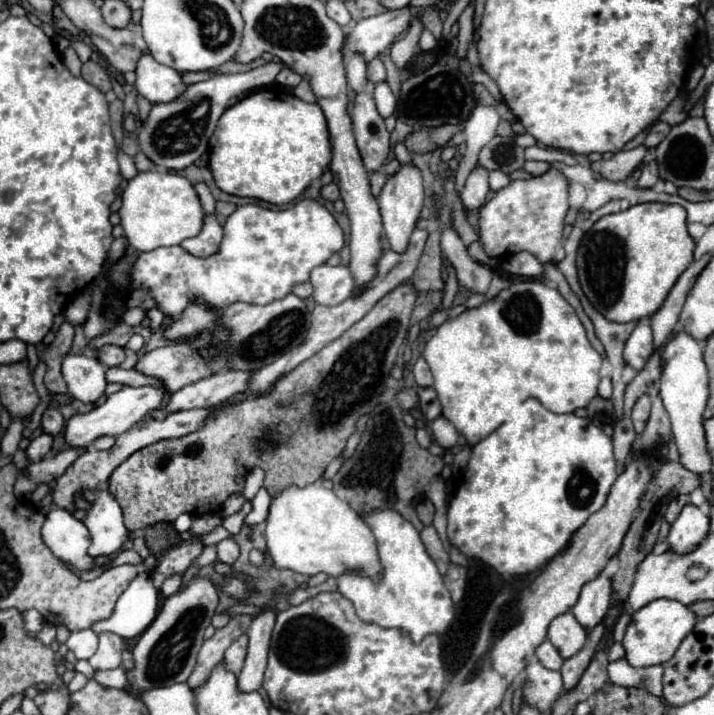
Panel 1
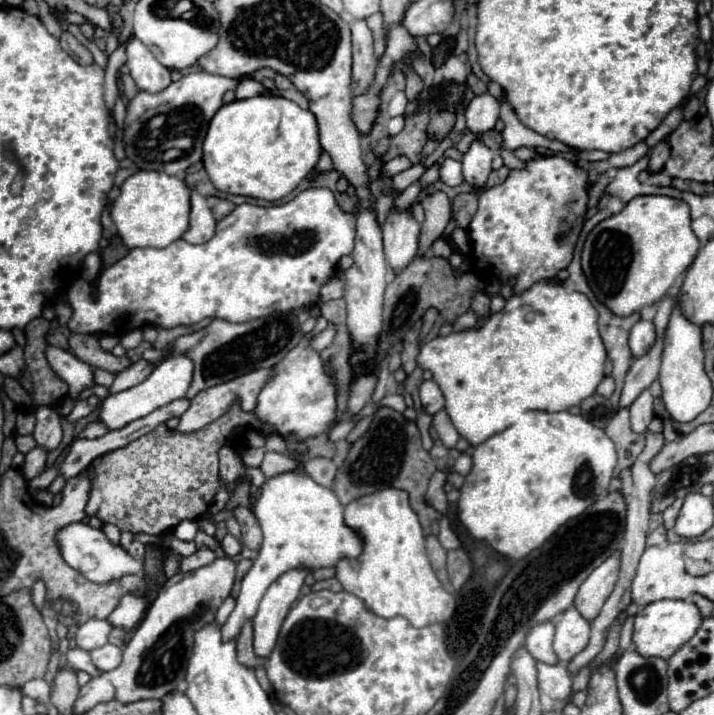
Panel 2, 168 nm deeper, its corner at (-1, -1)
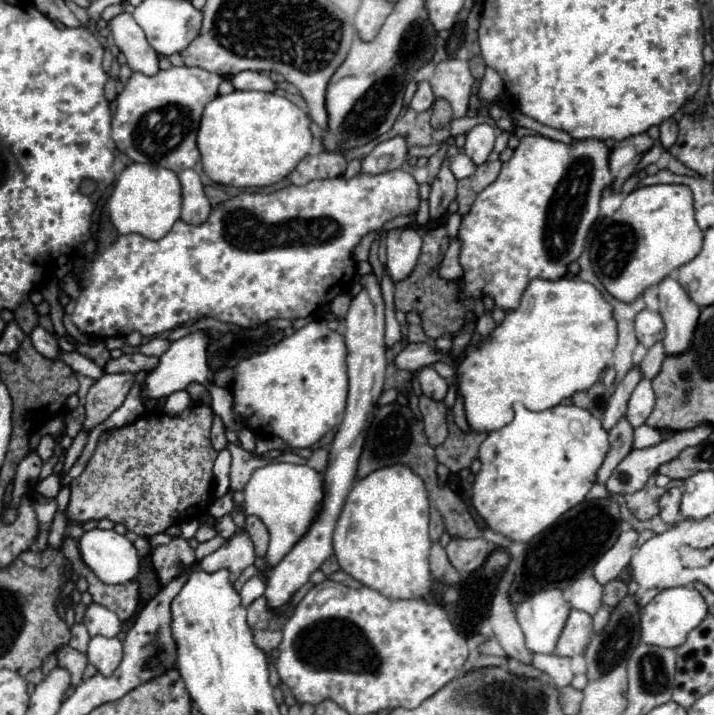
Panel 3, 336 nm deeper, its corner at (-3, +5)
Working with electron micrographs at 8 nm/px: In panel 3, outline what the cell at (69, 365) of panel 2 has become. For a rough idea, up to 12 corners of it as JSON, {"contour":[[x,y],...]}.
{"contour":[[36,326],[32,344],[50,360],[62,352],[54,334]]}

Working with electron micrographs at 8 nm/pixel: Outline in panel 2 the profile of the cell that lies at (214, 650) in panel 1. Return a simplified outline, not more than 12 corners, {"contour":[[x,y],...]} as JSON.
{"contour":[[308,474],[266,478],[264,532],[224,640],[254,618],[286,570],[358,558],[334,490]]}

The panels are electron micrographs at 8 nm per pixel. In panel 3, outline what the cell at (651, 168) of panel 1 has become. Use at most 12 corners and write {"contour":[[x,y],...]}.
{"contour":[[676,122],[660,124],[660,144],[668,148],[676,142]]}

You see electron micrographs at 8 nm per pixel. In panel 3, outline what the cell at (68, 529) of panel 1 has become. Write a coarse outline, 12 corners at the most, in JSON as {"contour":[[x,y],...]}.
{"contour":[[94,528],[78,548],[104,584],[134,580],[140,558],[116,530]]}

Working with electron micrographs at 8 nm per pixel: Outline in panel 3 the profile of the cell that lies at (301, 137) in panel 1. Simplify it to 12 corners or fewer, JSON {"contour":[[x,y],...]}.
{"contour":[[274,92],[216,96],[198,150],[210,180],[264,188],[312,148]]}

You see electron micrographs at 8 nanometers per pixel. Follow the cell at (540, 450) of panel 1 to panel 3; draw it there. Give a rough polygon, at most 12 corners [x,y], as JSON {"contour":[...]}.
{"contour":[[516,406],[480,444],[472,506],[530,542],[586,498],[608,432]]}

